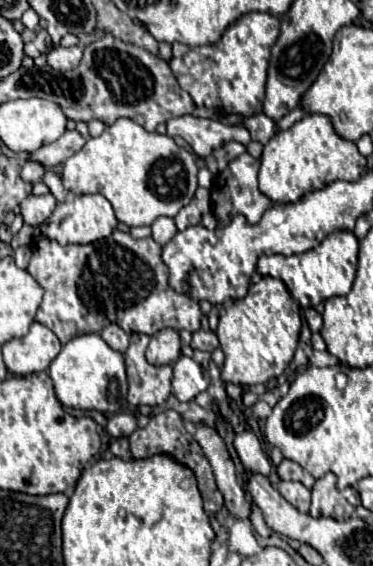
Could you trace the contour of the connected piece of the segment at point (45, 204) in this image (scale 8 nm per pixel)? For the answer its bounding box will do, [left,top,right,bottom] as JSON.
[20,193,56,227]

